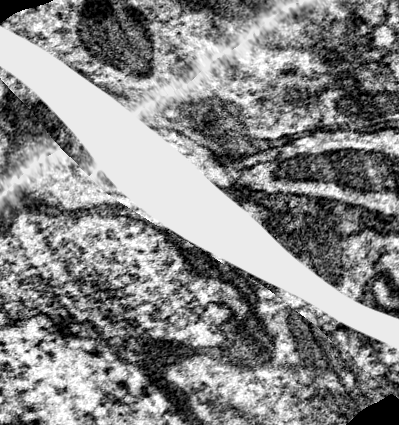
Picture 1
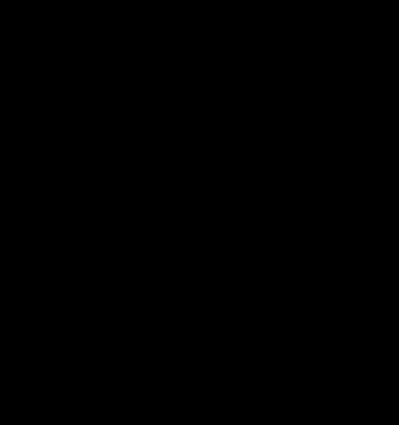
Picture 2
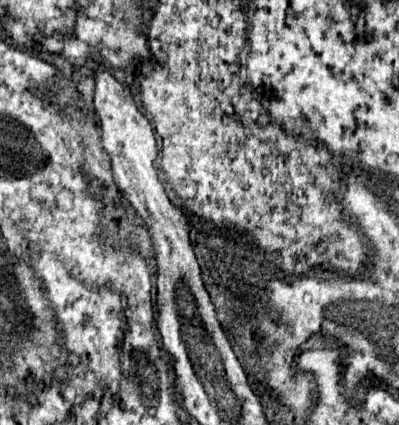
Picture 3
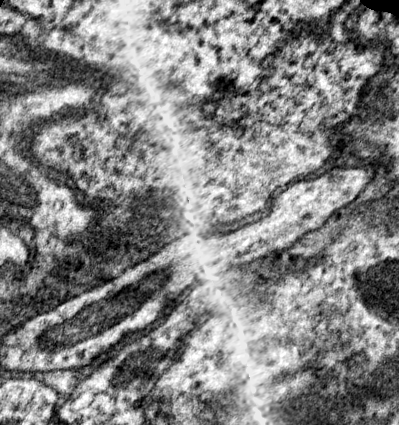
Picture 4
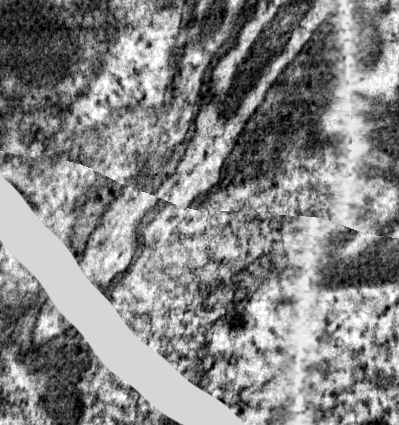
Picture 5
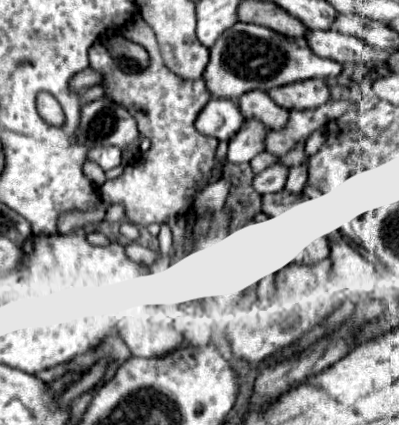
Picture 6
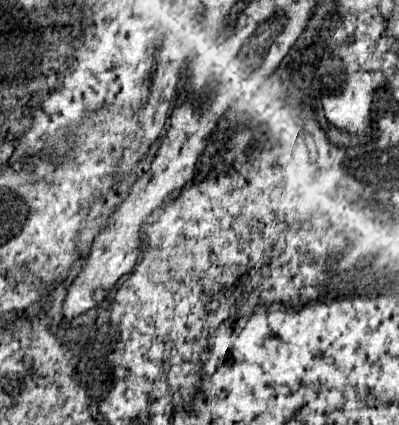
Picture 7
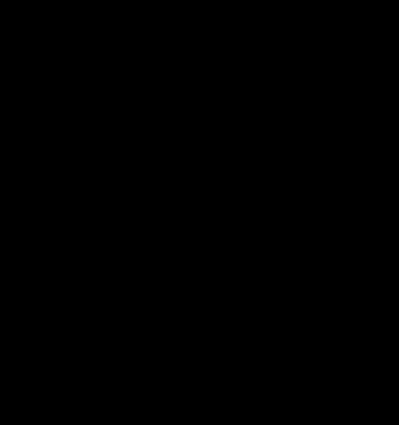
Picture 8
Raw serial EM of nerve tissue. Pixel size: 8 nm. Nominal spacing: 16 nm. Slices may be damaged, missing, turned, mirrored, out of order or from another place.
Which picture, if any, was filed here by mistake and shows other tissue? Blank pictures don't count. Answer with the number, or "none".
6

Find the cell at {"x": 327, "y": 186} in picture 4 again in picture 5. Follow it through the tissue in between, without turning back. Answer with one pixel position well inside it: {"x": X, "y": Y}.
{"x": 286, "y": 15}

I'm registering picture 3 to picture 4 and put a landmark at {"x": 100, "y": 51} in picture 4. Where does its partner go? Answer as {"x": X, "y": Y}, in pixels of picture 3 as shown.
{"x": 370, "y": 153}

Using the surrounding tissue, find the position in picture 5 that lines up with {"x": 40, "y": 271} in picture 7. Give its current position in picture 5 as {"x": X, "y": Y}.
{"x": 8, "y": 298}

